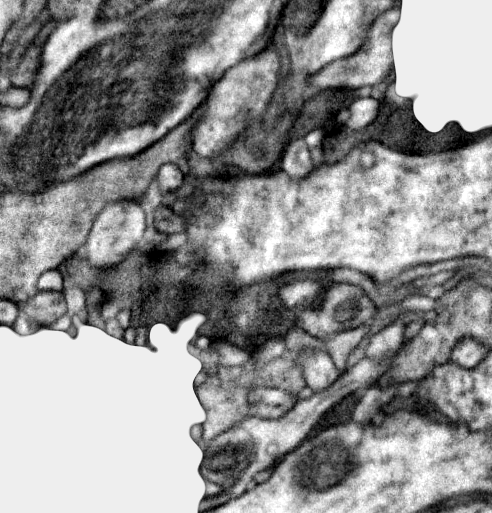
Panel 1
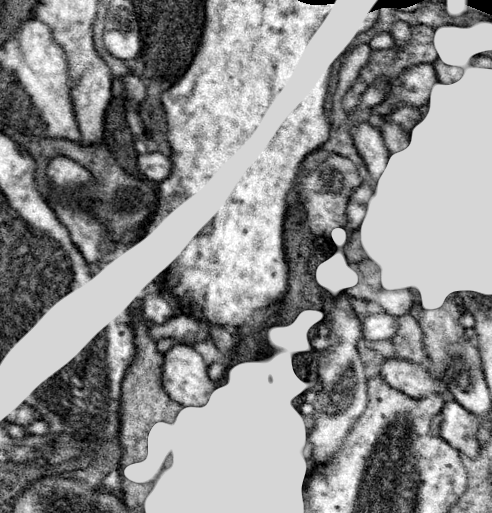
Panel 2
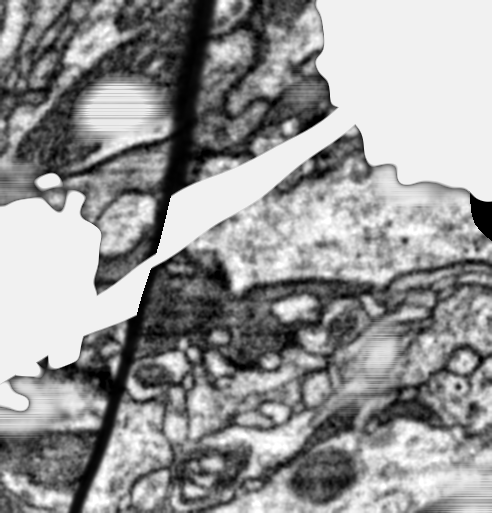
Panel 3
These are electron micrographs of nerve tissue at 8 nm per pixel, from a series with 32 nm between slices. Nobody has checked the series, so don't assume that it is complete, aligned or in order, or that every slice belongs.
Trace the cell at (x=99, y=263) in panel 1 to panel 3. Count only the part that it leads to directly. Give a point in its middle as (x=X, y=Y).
(x=123, y=224)

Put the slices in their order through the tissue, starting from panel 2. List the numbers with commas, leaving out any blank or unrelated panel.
2, 1, 3

